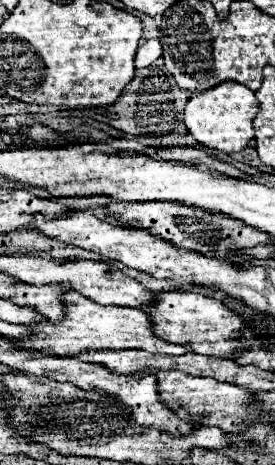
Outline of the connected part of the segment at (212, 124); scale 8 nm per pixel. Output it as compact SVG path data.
M225 81L223 85L217 85L203 93L195 93L185 105L183 119L189 133L199 141L199 145L211 147L229 155L229 153L243 151L249 145L249 141L255 137L253 119L257 115L257 109L259 105L251 89L235 81Z

